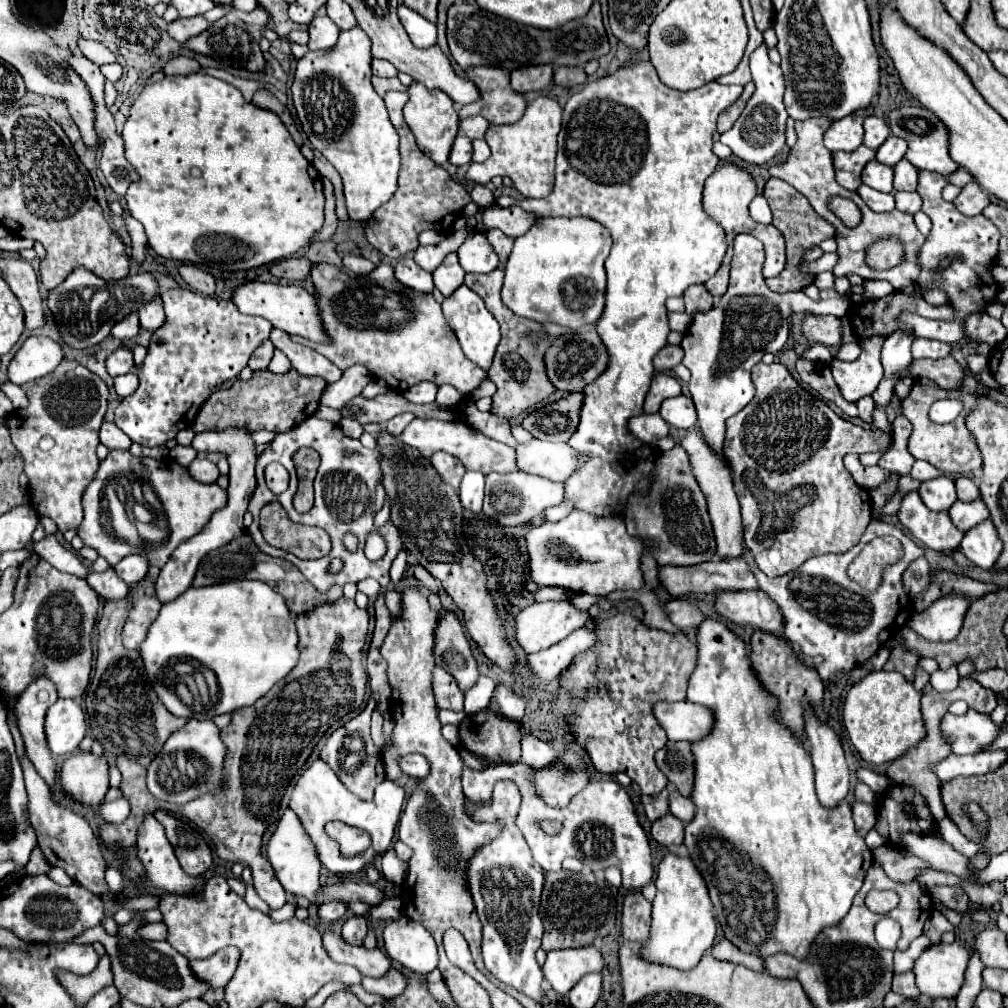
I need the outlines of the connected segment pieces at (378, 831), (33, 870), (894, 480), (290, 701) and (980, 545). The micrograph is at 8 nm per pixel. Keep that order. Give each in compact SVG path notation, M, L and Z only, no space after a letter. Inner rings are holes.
M314 760L298 778L296 788L290 796L290 808L298 814L306 834L312 838L312 844L316 846L320 862L334 874L356 874L364 870L364 866L370 864L378 854L386 852L386 848L390 846L404 798L406 798L406 790L402 786L394 784L392 780L384 780L380 782L380 786L376 786L374 798L370 802L364 802L356 798L350 790L346 790L346 786L340 782L340 778L336 778L336 772L326 762ZM330 820L340 820L366 830L372 836L372 846L364 854L360 854L360 858L350 858L350 860L340 858L338 844L334 844L332 838L324 832L324 824Z
M36 846L34 850L32 850L32 856L30 856L30 862L26 864L26 874L48 874L48 870L50 870L50 864L48 864L48 860L44 858L44 854L42 854L42 850L40 850L40 846Z
M892 474L890 480L886 484L882 484L880 488L876 490L870 490L870 498L872 498L872 504L874 504L874 512L876 512L876 520L880 518L880 510L884 508L884 504L888 502L888 498L896 492L896 484L898 484L898 476Z
M340 598L334 604L318 606L306 614L300 614L296 618L296 630L298 630L298 650L300 660L298 666L280 682L274 684L256 704L234 710L230 726L222 728L222 740L228 746L228 788L220 796L206 794L202 798L196 798L184 806L172 806L174 814L186 816L194 824L198 824L214 842L214 850L218 858L226 862L242 862L248 864L254 878L254 888L258 896L272 908L278 910L286 902L286 892L280 886L272 864L262 854L262 838L268 826L276 822L280 800L286 792L286 786L298 774L298 770L306 764L308 756L312 754L314 746L320 742L320 738L328 732L328 728L340 720L342 716L354 712L360 708L364 700L366 690L366 670L362 666L362 648L366 642L366 630L368 630L368 612L360 610L354 600Z
M984 520L980 526L974 526L972 530L964 532L964 538L960 542L960 552L976 566L980 568L992 568L996 560L1000 558L1004 544L1000 536L996 534L996 526L992 520Z

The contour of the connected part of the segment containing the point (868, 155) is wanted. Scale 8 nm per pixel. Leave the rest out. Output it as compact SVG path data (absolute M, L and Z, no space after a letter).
M860 146L854 152L834 152L834 168L836 168L836 182L848 190L856 190L860 182L862 168L876 156L874 150L868 150L866 146Z

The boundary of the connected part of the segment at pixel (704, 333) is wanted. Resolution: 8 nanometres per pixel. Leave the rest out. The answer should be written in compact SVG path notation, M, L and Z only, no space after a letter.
M738 234L734 238L734 256L732 256L732 268L730 268L730 286L728 292L720 298L720 302L706 314L696 314L694 322L690 324L690 332L682 340L682 348L686 352L682 364L692 372L688 390L692 394L696 412L698 412L698 428L704 442L714 450L714 454L726 462L722 446L726 436L726 420L740 412L750 398L754 396L754 386L750 378L750 370L754 364L758 364L764 356L764 352L778 352L788 340L790 332L790 316L792 314L834 314L844 316L850 308L850 298L825 299L821 302L812 302L802 290L800 292L788 292L788 294L776 294L772 292L762 276L762 262L764 262L764 248L762 242L756 240L750 234Z

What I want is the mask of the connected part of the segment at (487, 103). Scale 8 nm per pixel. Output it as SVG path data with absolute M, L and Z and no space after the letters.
M476 66L466 72L466 78L480 86L480 102L460 106L458 116L484 116L492 124L512 124L520 120L526 108L526 100L516 94L510 84L508 70L492 66Z

